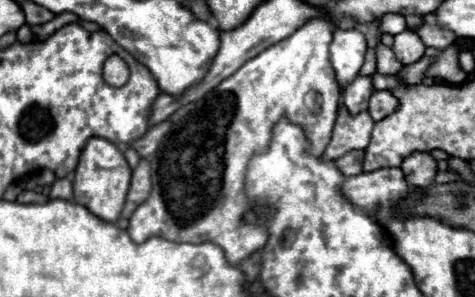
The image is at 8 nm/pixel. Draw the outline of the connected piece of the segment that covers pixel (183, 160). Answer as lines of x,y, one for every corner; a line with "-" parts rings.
324,18
308,20
308,22
306,22
302,28
298,28
292,36
288,36
286,40
282,40
282,42
278,42
278,44
266,48
266,50
260,52
256,58
248,60
242,68
238,68
232,76
228,76
226,80
222,80
222,82
220,82
214,90
210,90
202,100
190,104
190,106
188,106
188,112
186,112
184,116
174,118
172,128
170,128
170,132
164,136
164,140
162,140
162,144
160,144
158,152
148,158
148,162
150,162
150,166
152,166
152,194
150,194
150,198
148,198
144,204
140,204
140,206
136,208
136,212
130,216
128,234
130,234
130,238
132,238
134,242
144,242
144,240
148,240
150,236
160,236
160,238
166,238
166,240
172,240
172,242
192,242
192,244
212,242
212,244
218,244
218,246
224,250
226,260
228,260
228,264
232,264
232,266
236,266
238,262
242,262
244,258
248,258
252,252
264,248
264,244
266,244
266,240
268,240
266,228
264,228
262,224
244,224
244,222
242,222
244,214
246,214
246,212
250,210
250,206
252,206
250,200
248,200
246,194
244,194
246,166
248,166
248,160
250,160
254,154
264,152
264,150
268,148
270,138
272,138
272,126
274,126
282,116
288,116
292,122
304,126
306,136
308,136
310,144
312,144
310,150
312,150
316,156
320,156
320,154
326,150
326,146
328,146
328,142
330,142
330,136
332,136
332,126
334,126
334,120
336,120
336,112
338,112
338,108
340,108
340,88
338,88
336,74
334,74
332,64
330,64
330,42
332,42
334,28
336,28
336,22
332,22
332,20
324,20

